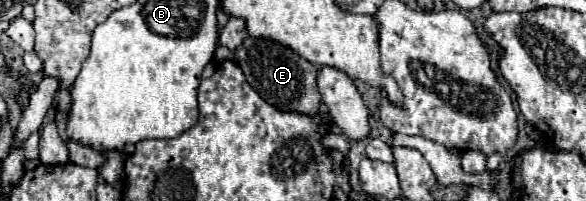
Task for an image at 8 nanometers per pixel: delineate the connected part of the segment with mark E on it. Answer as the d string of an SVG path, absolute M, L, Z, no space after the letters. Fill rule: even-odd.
M246 37L242 47L236 49L234 53L236 53L234 61L244 71L246 81L266 103L274 105L278 111L294 111L310 117L318 113L318 105L320 105L320 93L316 87L318 69L310 61L302 59L290 47L284 47L276 41L254 39L254 37Z

